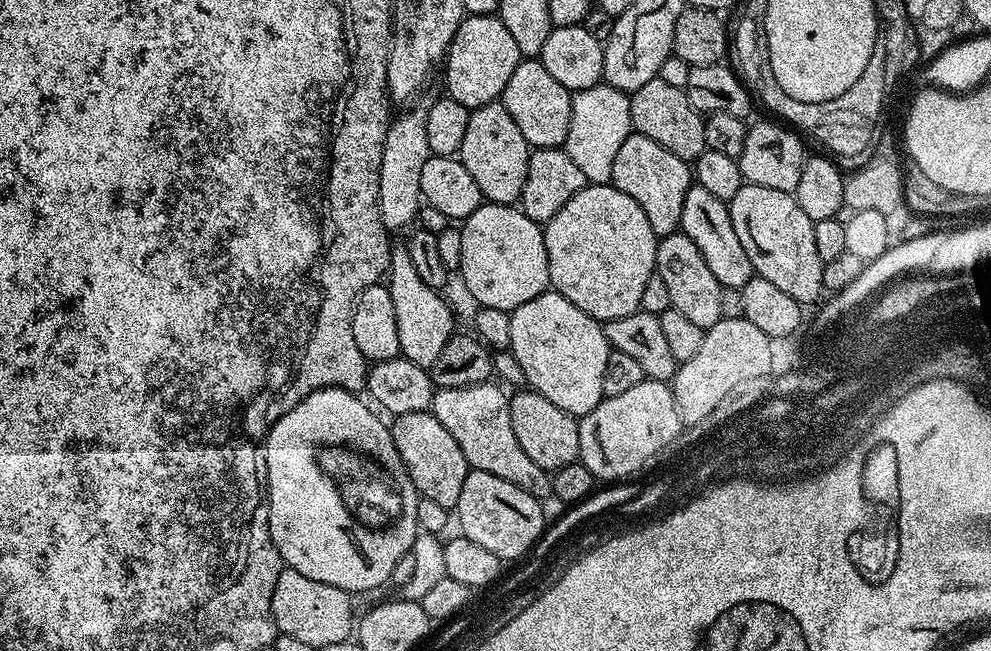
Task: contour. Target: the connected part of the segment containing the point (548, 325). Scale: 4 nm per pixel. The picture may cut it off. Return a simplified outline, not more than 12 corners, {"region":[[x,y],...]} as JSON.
{"region":[[549,290],[512,309],[531,391],[579,418],[604,399],[604,325]]}

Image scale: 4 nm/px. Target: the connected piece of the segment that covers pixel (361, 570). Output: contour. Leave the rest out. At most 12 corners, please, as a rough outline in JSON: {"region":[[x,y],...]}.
{"region":[[320,388],[262,445],[287,567],[359,594],[416,541],[391,427]]}

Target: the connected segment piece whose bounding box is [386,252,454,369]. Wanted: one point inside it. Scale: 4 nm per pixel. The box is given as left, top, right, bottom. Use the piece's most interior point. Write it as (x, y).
(424, 319)

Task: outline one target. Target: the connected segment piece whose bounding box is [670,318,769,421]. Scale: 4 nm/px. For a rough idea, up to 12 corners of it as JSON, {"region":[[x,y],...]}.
{"region":[[721,318],[670,381],[680,421],[699,420],[768,368],[768,338]]}

